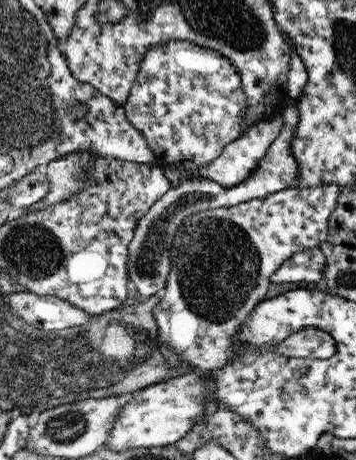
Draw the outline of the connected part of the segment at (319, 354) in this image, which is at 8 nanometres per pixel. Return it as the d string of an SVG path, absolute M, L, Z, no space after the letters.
M298 330L272 347L272 352L289 358L327 358L334 355L335 343L325 331Z

